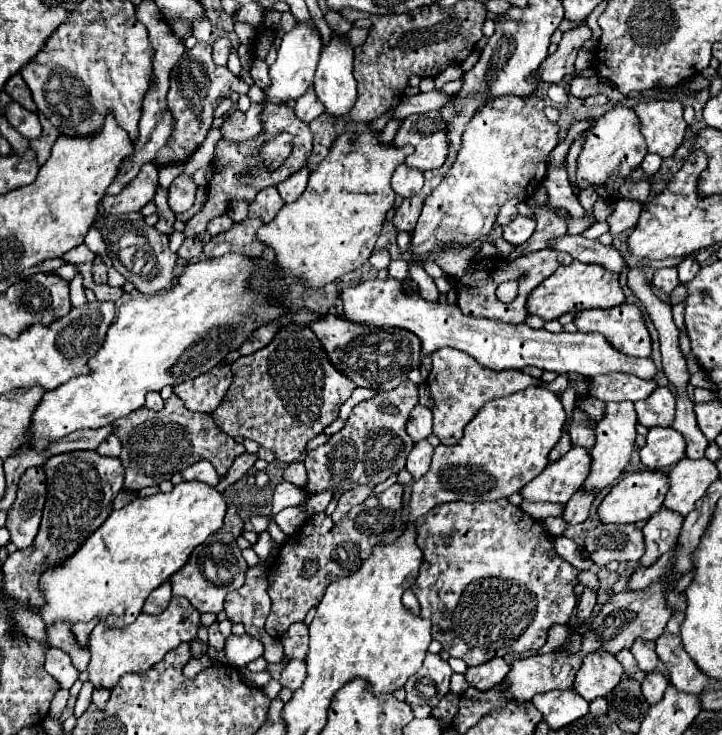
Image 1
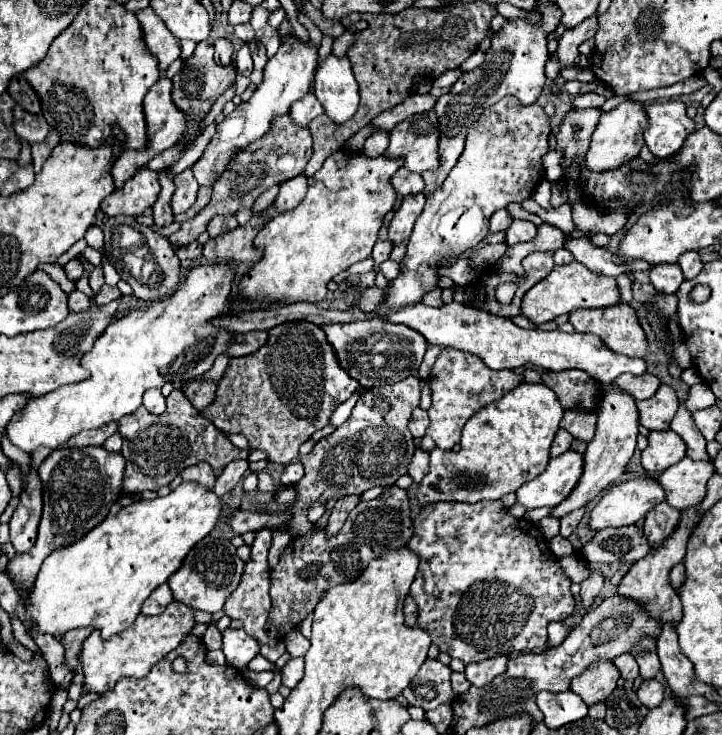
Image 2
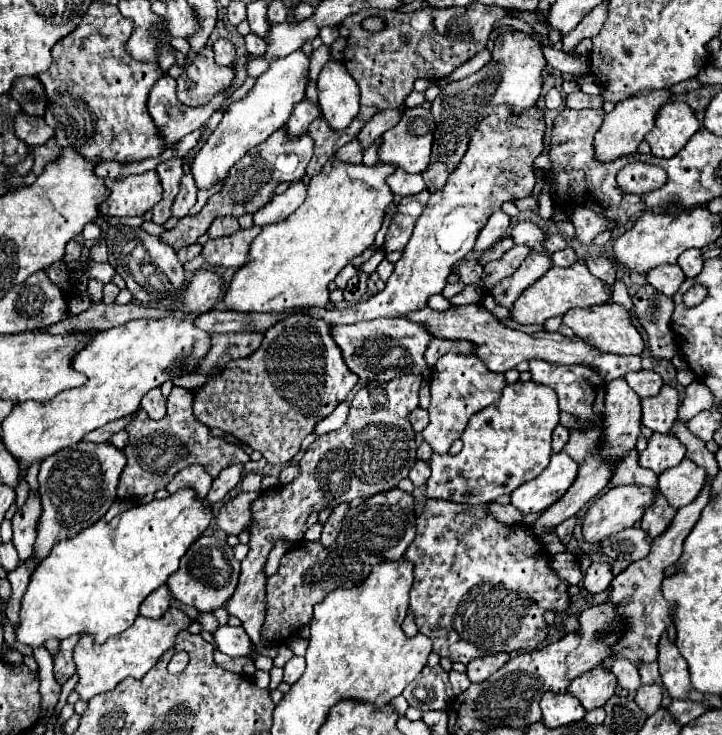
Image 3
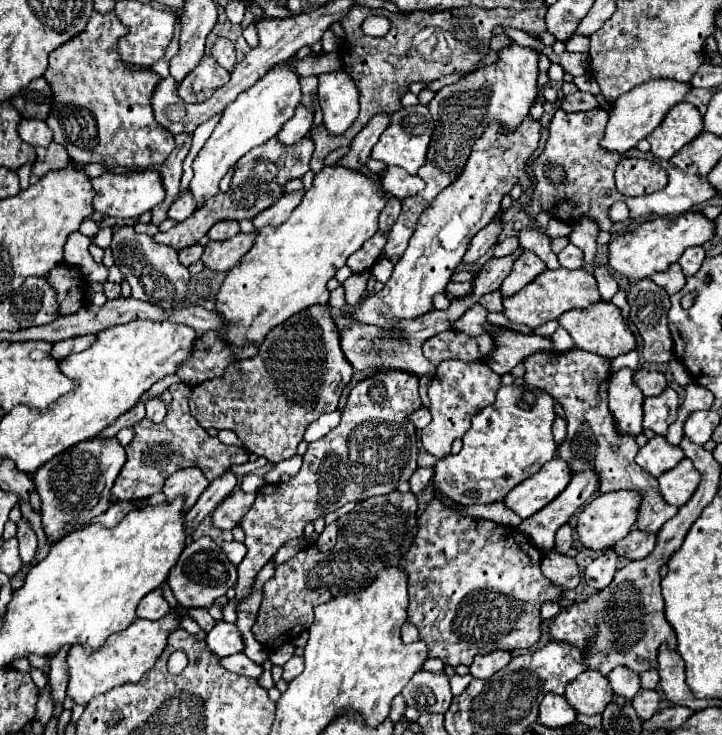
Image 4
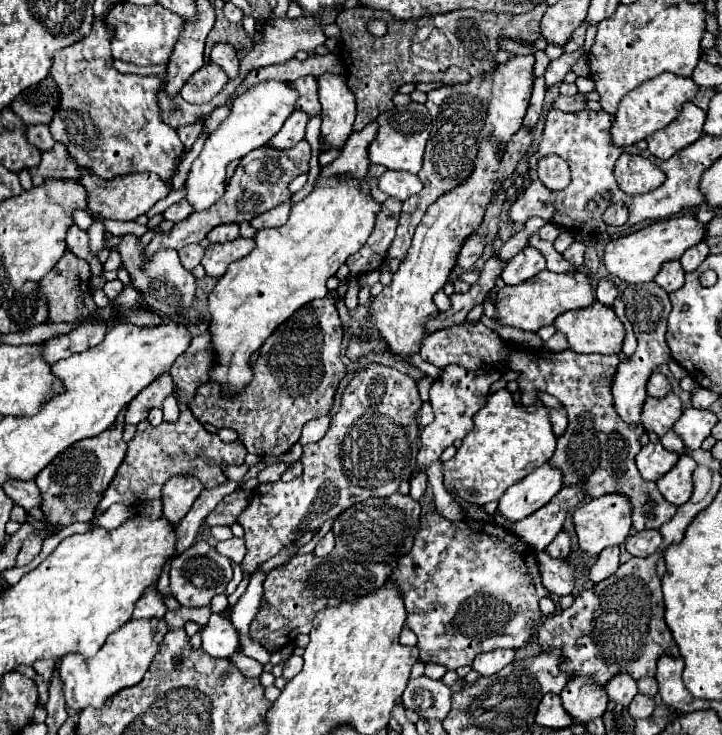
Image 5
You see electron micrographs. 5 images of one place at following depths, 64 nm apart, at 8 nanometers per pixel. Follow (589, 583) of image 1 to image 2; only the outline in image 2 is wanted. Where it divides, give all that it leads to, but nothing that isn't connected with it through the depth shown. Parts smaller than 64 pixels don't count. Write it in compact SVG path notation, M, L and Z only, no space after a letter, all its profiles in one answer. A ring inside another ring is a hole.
M568 556L568 558L558 558L560 562L560 568L564 570L566 576L570 576L572 582L582 582L588 578L588 566L578 558L578 556Z

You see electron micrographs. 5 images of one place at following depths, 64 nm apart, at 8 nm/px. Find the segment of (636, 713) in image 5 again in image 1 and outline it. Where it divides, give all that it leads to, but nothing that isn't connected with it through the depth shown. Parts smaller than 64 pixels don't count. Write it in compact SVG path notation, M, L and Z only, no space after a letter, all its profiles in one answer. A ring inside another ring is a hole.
M652 672L652 676L646 676L644 682L642 682L642 694L644 694L646 702L648 704L660 702L664 692L666 692L666 686L668 686L668 680L662 674Z

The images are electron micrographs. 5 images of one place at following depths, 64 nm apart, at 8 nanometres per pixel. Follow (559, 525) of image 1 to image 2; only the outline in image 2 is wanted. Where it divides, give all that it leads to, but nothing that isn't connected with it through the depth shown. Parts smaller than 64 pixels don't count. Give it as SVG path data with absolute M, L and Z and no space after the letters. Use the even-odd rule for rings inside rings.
M546 516L538 523L544 537L550 539L559 534L560 520L552 516Z

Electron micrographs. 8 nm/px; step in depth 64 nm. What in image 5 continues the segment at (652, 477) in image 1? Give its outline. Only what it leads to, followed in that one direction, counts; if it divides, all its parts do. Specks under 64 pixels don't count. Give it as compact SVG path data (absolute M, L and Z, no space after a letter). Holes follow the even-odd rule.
M606 494L606 496L584 502L580 508L576 508L572 520L574 520L576 534L578 534L580 550L590 556L598 556L606 546L622 544L628 538L628 532L632 526L630 506L628 506L626 498L620 494Z

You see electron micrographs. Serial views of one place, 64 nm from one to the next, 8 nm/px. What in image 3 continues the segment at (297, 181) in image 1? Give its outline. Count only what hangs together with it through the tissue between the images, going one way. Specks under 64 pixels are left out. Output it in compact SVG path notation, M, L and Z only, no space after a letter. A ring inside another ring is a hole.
M294 182L284 194L278 194L272 198L272 204L266 204L256 212L254 224L256 226L266 226L266 224L276 224L286 220L306 198L306 186L302 182Z

